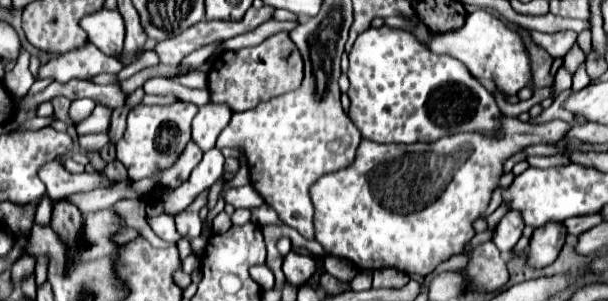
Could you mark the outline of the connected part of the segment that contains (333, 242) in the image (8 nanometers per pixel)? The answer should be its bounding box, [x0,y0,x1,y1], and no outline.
[309,115,573,277]

